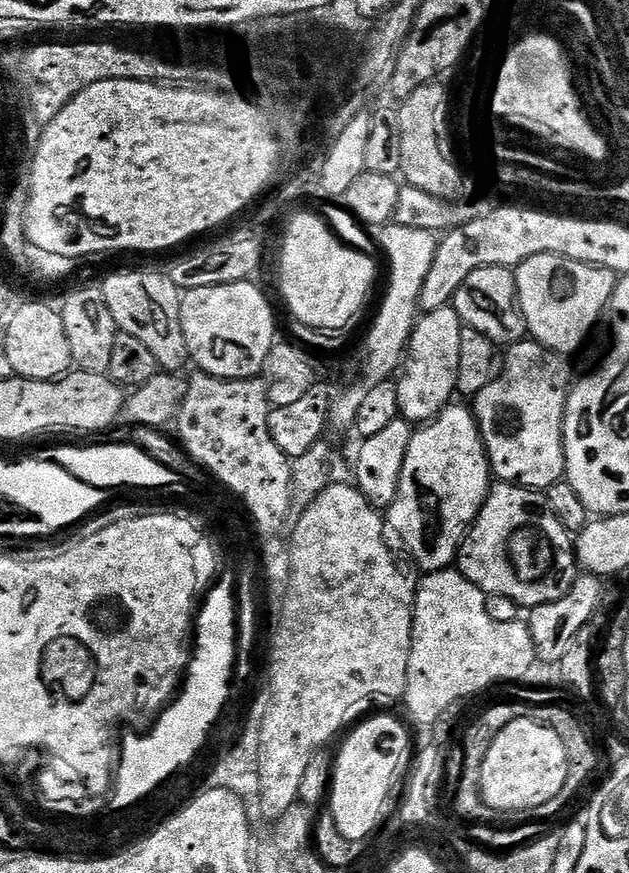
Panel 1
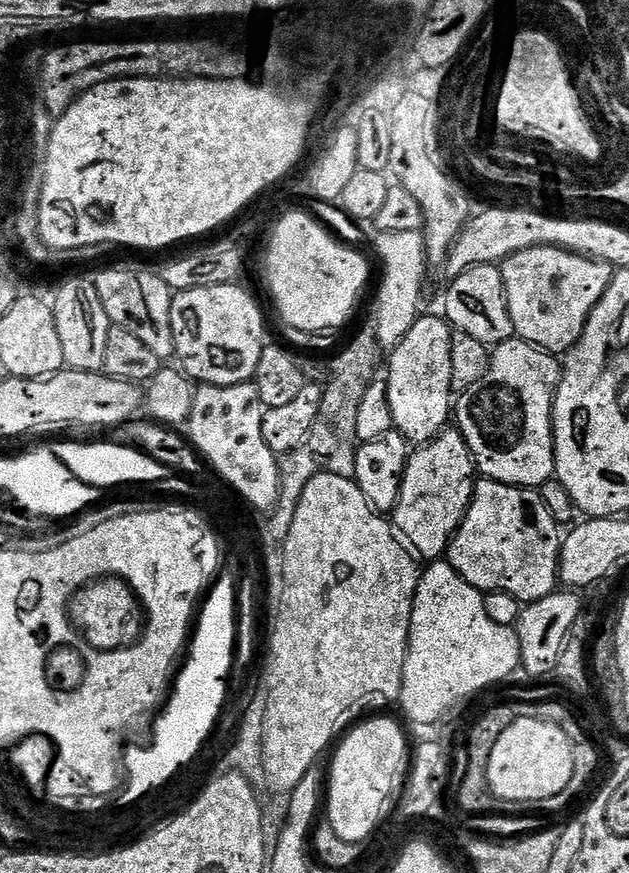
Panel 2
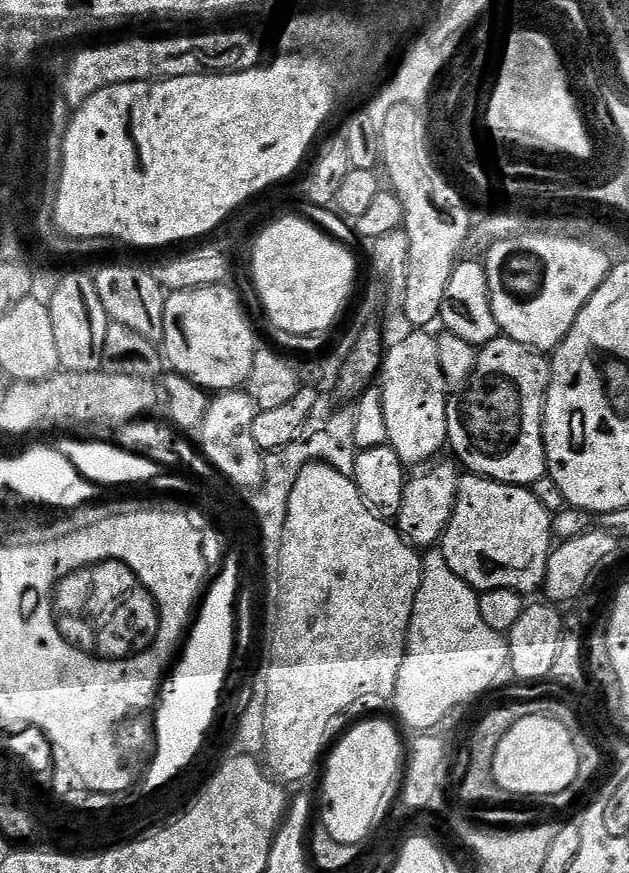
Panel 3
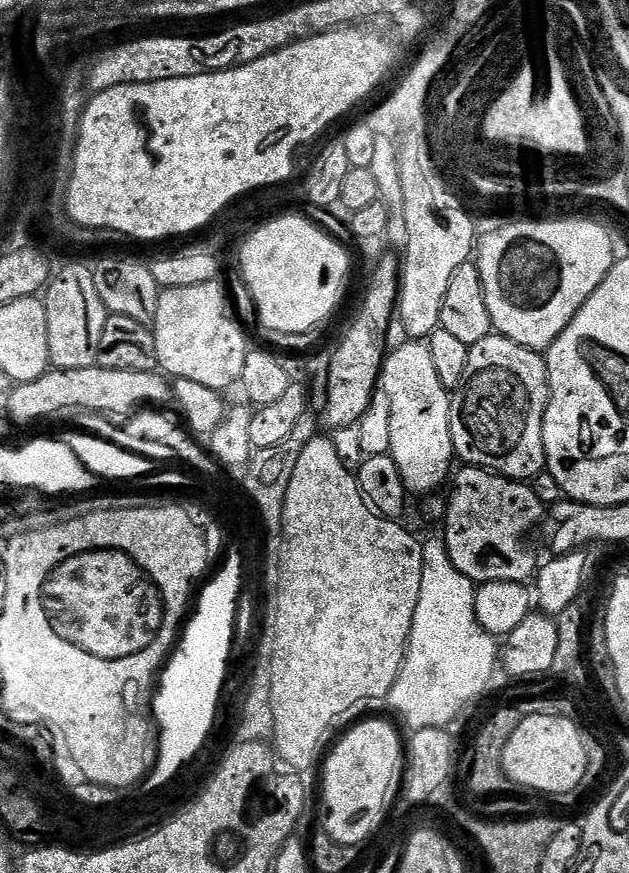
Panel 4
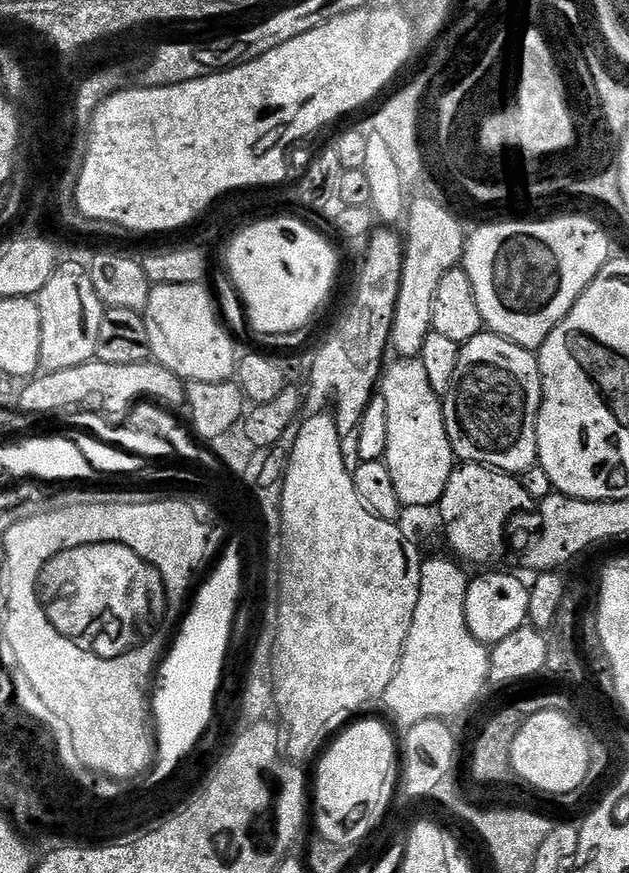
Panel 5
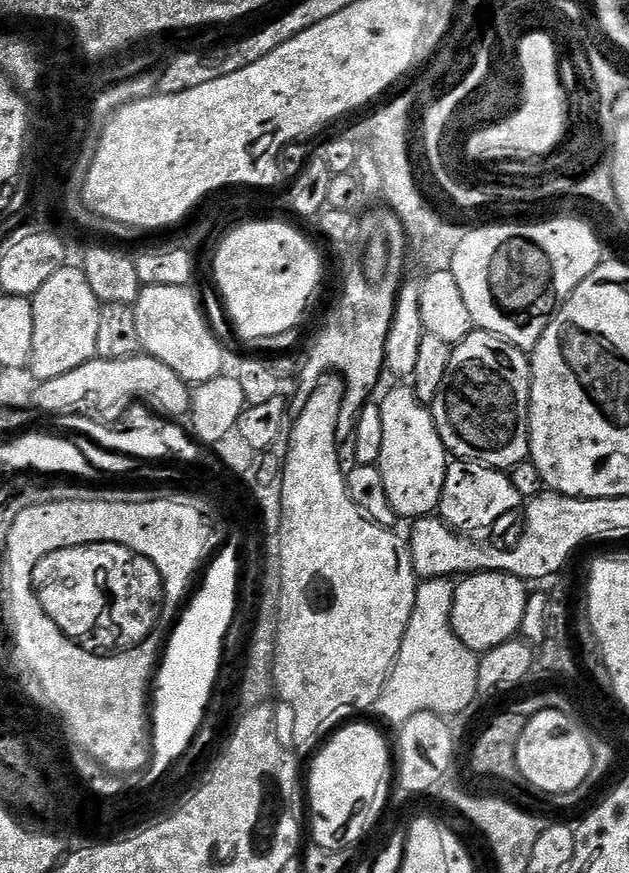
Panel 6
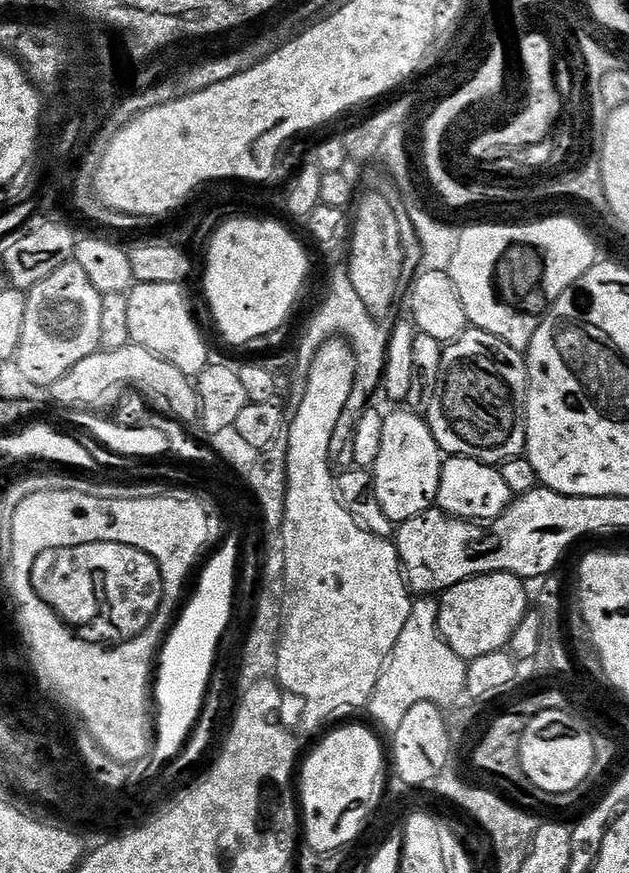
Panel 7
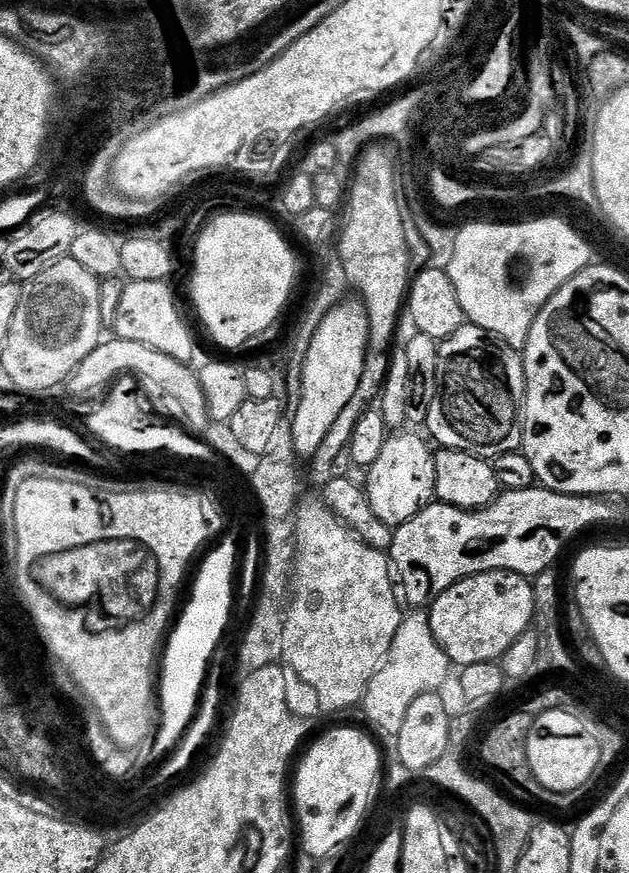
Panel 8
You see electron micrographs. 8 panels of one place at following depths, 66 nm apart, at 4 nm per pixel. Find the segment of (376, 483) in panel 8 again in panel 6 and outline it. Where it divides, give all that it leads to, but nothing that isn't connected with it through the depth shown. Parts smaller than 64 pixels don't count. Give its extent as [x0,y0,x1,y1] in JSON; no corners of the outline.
[379,387,450,522]

